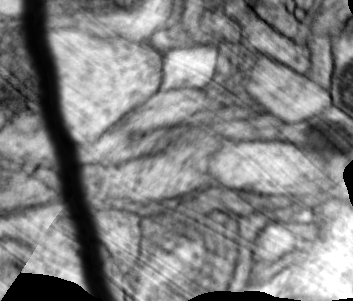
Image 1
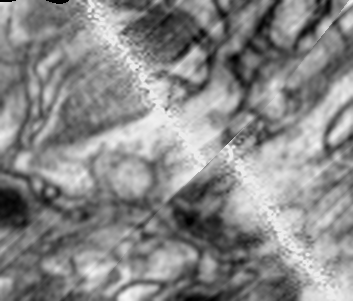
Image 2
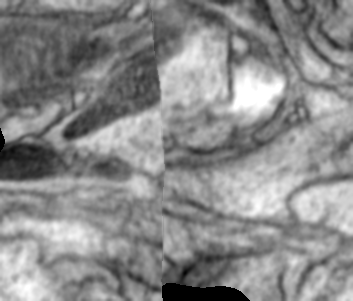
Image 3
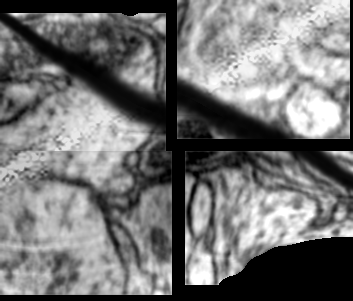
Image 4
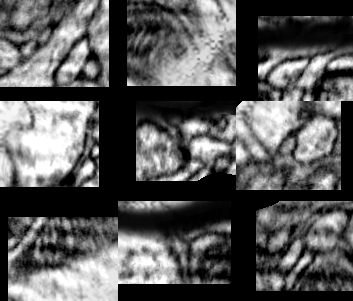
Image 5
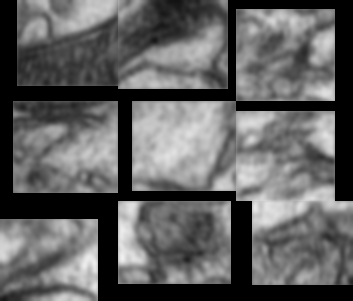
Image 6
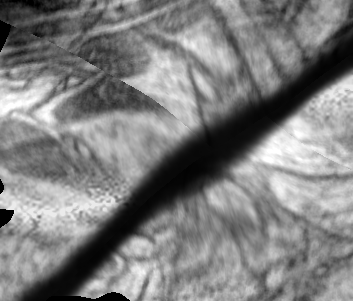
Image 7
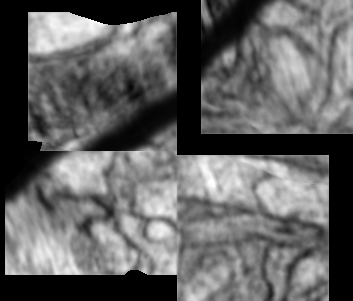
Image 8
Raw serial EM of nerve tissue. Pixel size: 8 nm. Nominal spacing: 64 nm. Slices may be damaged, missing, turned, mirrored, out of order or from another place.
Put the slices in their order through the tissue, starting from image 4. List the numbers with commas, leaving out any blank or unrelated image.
4, 6, 1, 8, 3, 7, 5, 2

